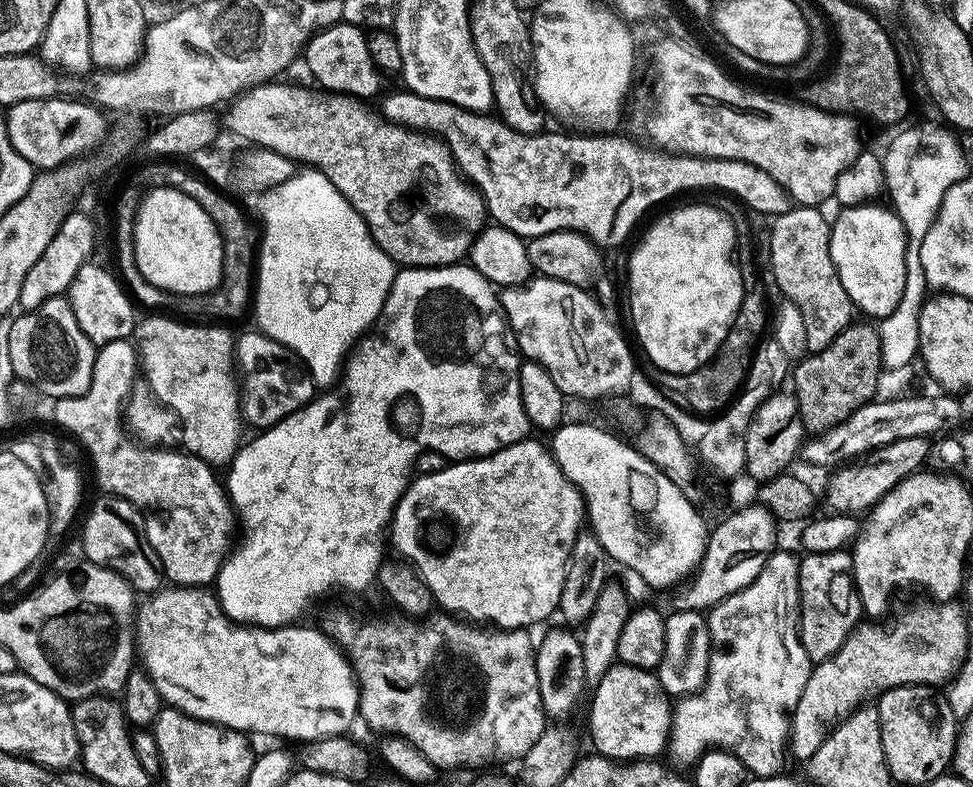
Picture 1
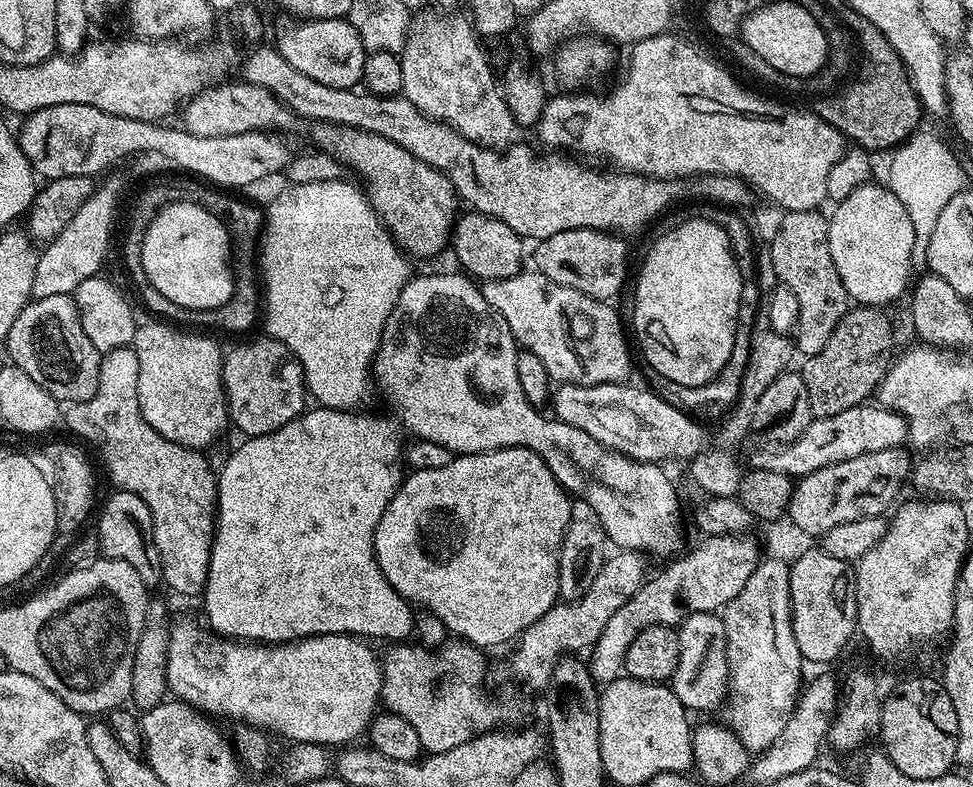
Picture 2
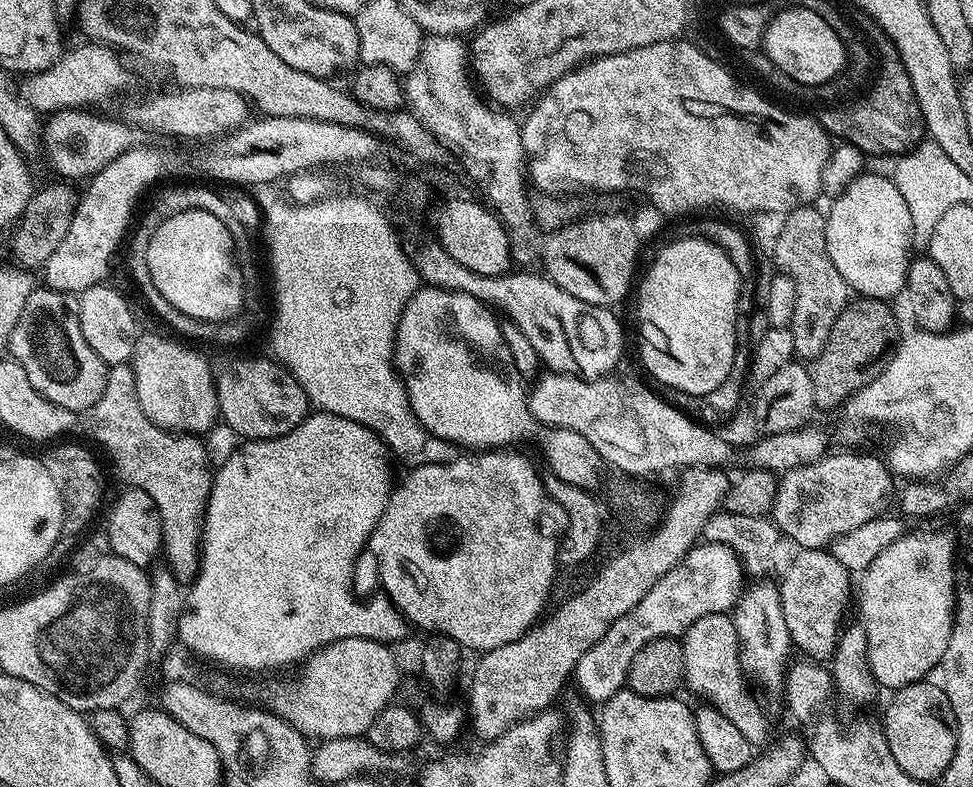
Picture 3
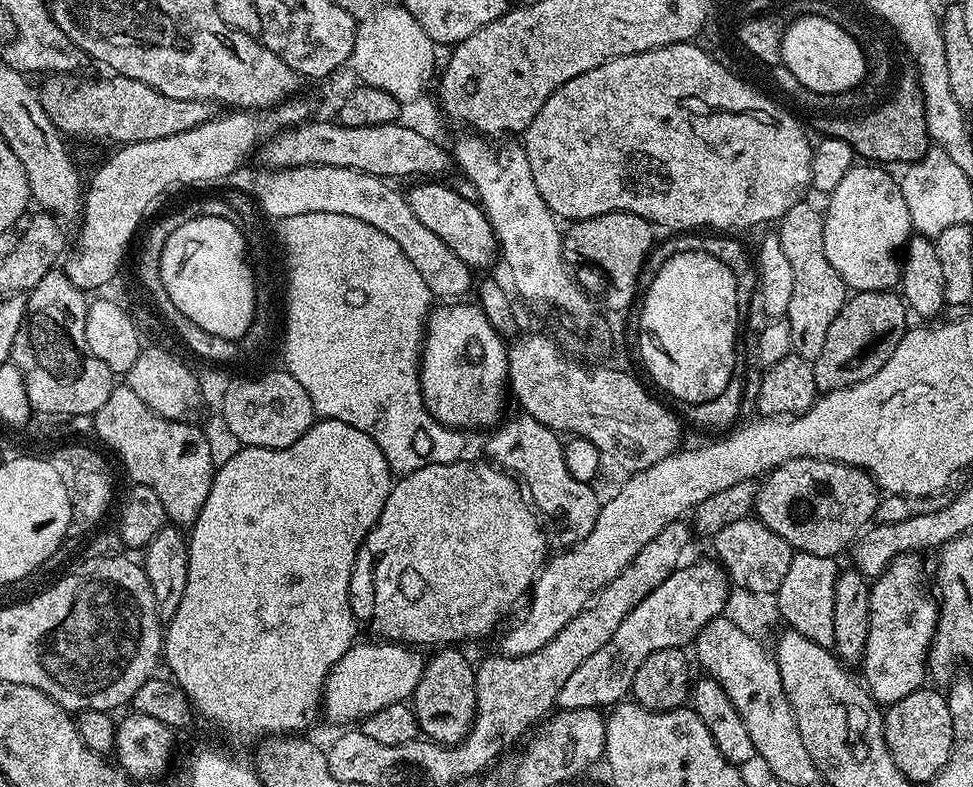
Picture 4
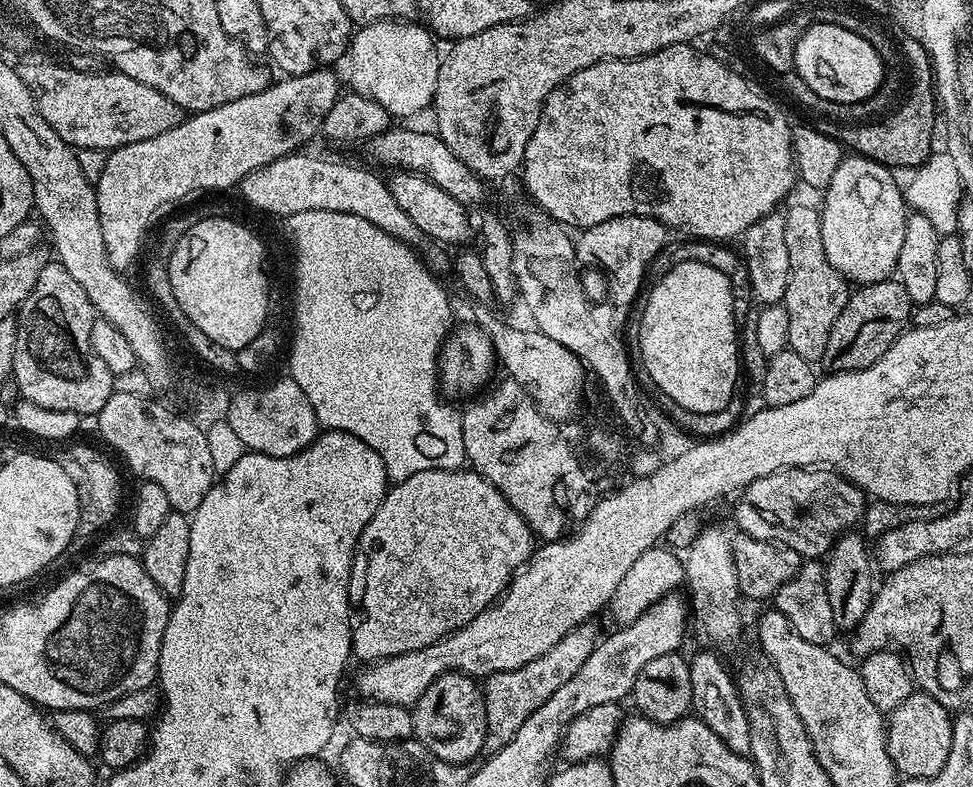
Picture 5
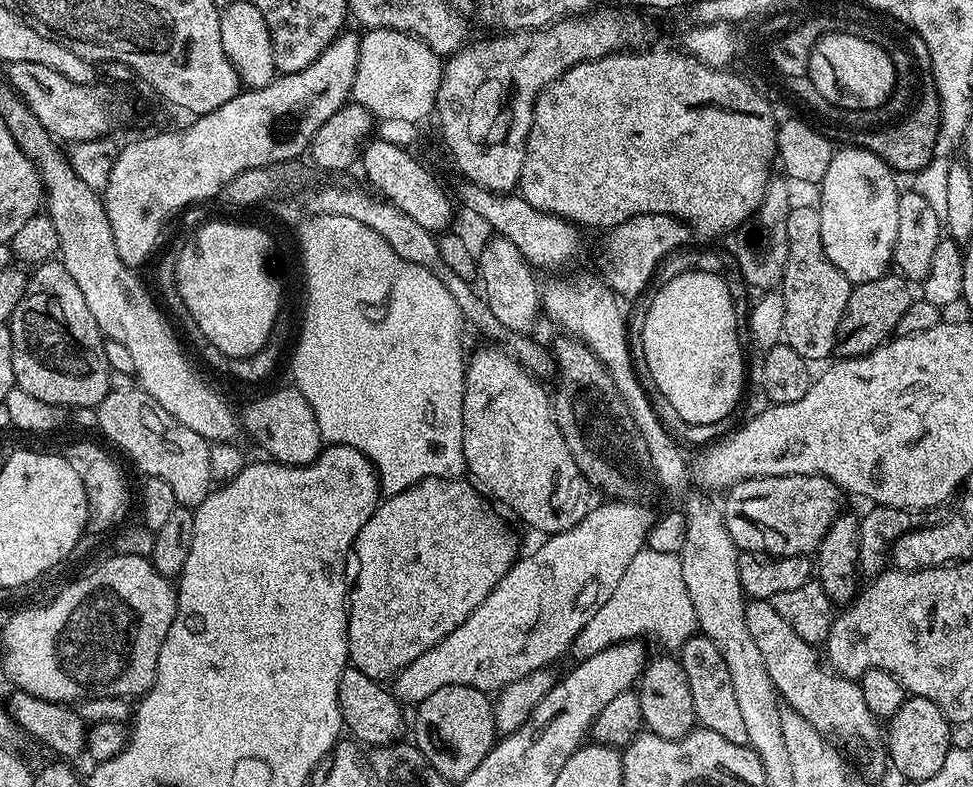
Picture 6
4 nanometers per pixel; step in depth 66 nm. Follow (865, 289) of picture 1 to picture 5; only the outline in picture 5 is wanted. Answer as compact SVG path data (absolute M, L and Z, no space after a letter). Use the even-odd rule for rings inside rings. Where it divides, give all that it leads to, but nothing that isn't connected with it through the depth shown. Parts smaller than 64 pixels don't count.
M855 154L845 155L844 160L838 166L838 170L834 170L834 178L830 178L830 186L823 189L824 204L820 208L820 221L822 222L822 246L826 246L826 258L830 258L830 266L834 266L834 270L838 270L844 275L845 280L853 285L873 284L874 282L882 282L889 279L896 271L896 263L898 262L898 253L902 251L902 237L906 235L906 222L910 215L910 209L904 199L904 193L901 185L896 185L893 169L886 167L885 164L879 164L873 160L868 160L864 156Z

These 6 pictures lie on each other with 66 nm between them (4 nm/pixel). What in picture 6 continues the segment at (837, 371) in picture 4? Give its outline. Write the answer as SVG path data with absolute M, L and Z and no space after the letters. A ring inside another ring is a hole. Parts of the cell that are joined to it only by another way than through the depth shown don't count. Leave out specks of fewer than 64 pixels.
M889 274L882 278L874 278L874 282L855 285L850 294L850 302L846 302L846 314L838 326L838 352L841 357L864 356L880 347L895 333L902 314L912 305L914 293L913 285L899 274Z

